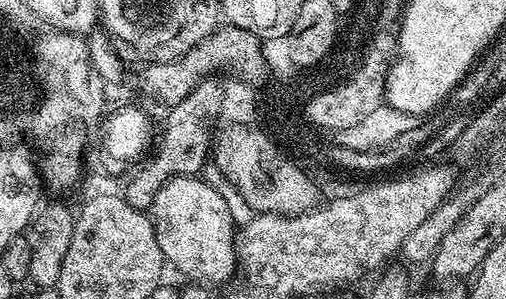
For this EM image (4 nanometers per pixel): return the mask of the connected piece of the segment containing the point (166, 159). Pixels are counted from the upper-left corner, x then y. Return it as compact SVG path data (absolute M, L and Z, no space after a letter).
M207 82L202 89L197 89L195 95L191 95L169 119L163 149L156 149L150 154L147 166L132 179L127 185L127 190L122 190L121 196L129 203L129 207L150 210L157 199L157 191L165 187L174 177L193 177L202 174L203 164L209 161L208 153L203 150L205 145L205 135L203 135L203 125L199 115L209 115L215 113L219 107L219 87L215 82Z

